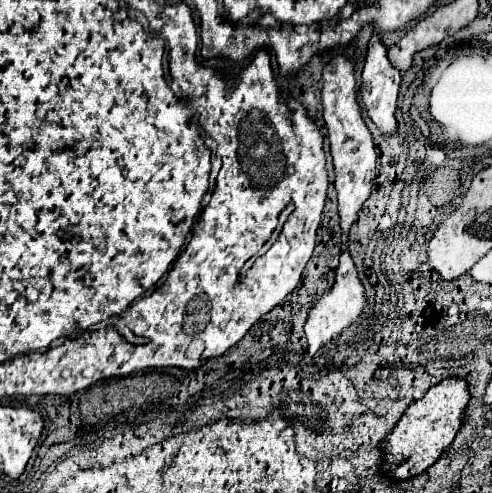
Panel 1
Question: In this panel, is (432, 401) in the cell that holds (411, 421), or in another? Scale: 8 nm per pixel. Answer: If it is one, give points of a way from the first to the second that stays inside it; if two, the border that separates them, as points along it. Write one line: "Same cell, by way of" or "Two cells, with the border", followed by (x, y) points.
Same cell, by way of (412, 417)

